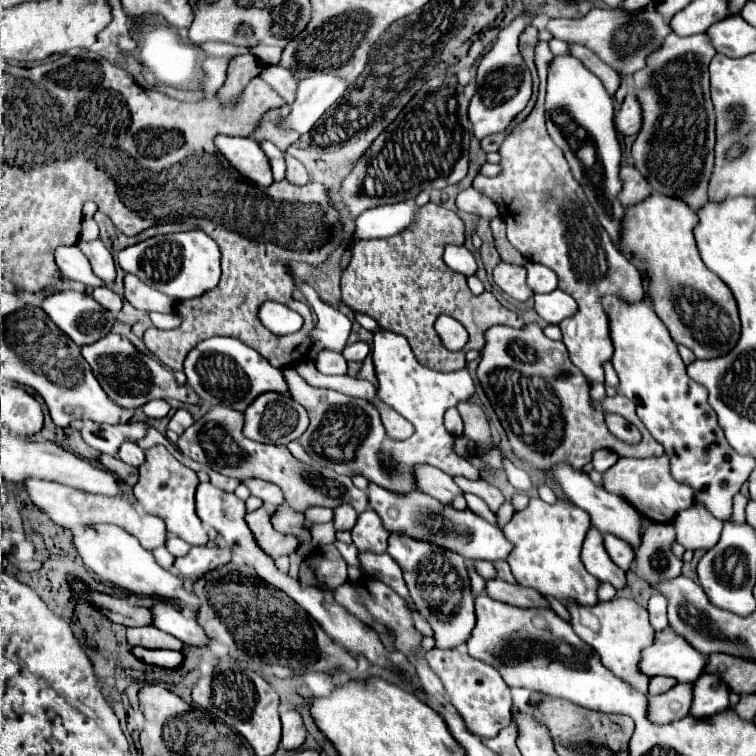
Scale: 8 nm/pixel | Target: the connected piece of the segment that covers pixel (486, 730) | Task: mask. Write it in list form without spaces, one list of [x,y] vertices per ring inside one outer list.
[[[433,648],[425,654],[433,672],[441,678],[449,702],[461,712],[467,726],[481,738],[495,738],[511,722],[511,690],[497,670],[461,650]]]

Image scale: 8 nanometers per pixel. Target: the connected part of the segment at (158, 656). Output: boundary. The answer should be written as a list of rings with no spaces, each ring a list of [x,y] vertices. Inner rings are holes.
[[[133,646],[131,652],[135,654],[135,658],[139,658],[147,664],[161,666],[161,668],[177,668],[183,660],[183,654],[175,652],[175,650],[149,650],[149,648],[141,648],[141,646]]]

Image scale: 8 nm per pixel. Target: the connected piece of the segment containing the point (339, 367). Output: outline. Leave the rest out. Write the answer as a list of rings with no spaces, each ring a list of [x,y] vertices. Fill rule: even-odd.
[[[321,350],[317,356],[317,369],[325,375],[347,374],[347,361],[342,353]]]

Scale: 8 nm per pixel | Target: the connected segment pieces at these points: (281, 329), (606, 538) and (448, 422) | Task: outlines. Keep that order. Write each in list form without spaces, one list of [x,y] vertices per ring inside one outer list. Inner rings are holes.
[[[265,302],[259,310],[259,318],[273,334],[289,334],[301,328],[301,316],[279,302]]]
[[[603,534],[603,542],[605,542],[605,550],[611,556],[611,560],[617,566],[621,566],[623,570],[629,570],[633,558],[635,558],[635,552],[633,552],[631,544],[627,544],[625,540],[617,538],[615,534]]]
[[[449,408],[445,412],[445,426],[451,434],[459,434],[459,420],[461,420],[461,416],[457,414],[457,408]]]

